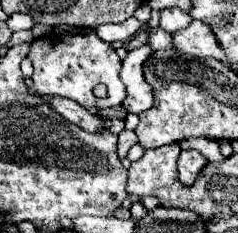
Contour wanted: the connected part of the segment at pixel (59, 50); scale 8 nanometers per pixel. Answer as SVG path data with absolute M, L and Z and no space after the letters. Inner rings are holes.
M63 33L63 35L47 35L39 37L31 45L31 63L33 63L33 91L37 95L59 95L77 101L81 107L105 109L117 107L125 101L127 91L119 77L121 59L117 57L111 43L99 39L95 33ZM97 83L105 83L109 93L105 99L97 99L93 95L93 87Z

